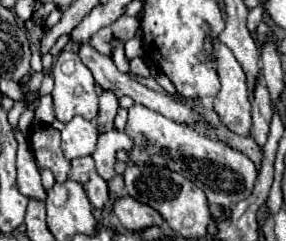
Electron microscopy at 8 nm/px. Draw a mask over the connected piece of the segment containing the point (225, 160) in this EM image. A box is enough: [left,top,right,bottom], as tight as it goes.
[125,103,259,207]

